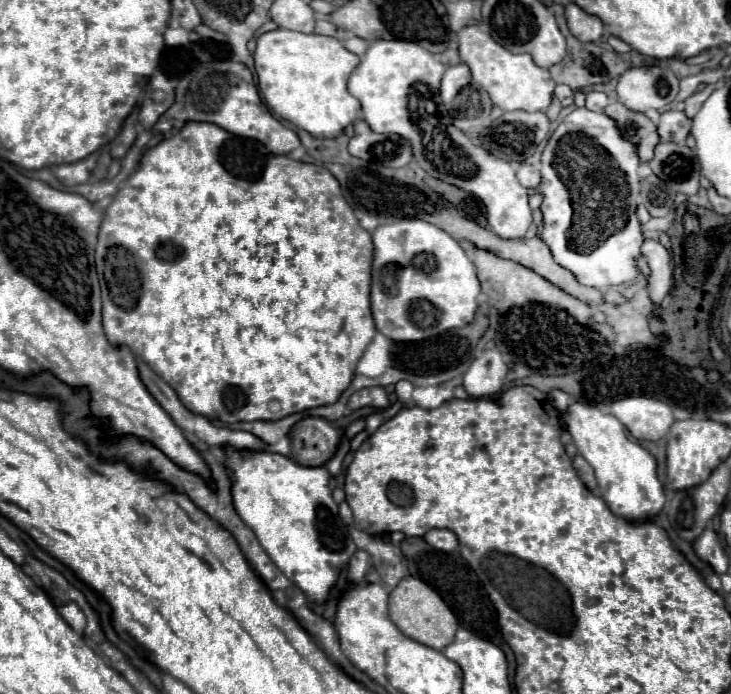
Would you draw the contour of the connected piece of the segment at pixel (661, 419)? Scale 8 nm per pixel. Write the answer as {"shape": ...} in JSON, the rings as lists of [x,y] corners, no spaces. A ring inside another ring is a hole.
{"shape":[[[649,397],[619,399],[611,405],[611,415],[615,415],[639,441],[657,441],[665,437],[665,433],[673,425],[671,407]]]}

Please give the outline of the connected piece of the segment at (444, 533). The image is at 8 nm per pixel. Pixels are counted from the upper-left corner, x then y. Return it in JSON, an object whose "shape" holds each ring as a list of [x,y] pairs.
{"shape":[[[431,529],[423,535],[425,543],[429,543],[431,547],[435,547],[437,551],[453,551],[457,549],[457,537],[453,533],[449,533],[447,529]]]}

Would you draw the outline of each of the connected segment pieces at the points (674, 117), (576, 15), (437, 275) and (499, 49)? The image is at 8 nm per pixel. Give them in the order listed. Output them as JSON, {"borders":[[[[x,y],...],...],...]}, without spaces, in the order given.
{"borders":[[[[673,109],[661,113],[659,123],[657,123],[657,133],[659,133],[661,141],[683,143],[689,129],[691,129],[691,121],[685,117],[685,113],[679,113]]],[[[569,3],[565,7],[565,17],[567,17],[567,25],[569,25],[571,33],[579,41],[593,41],[595,43],[595,41],[599,41],[603,37],[603,23],[601,23],[601,19],[585,13],[575,3]]],[[[399,219],[373,231],[371,313],[377,331],[395,343],[423,341],[473,323],[479,293],[475,265],[443,229],[421,219]]],[[[467,25],[457,31],[459,57],[469,67],[473,79],[489,93],[491,101],[503,111],[545,111],[551,103],[555,81],[547,69],[533,63],[529,53],[509,53],[503,45],[493,41],[493,37],[481,31],[477,25]]]]}

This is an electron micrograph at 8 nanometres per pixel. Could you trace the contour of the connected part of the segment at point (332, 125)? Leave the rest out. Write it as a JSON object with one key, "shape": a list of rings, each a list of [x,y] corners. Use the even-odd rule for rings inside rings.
{"shape":[[[275,29],[257,39],[253,59],[259,91],[267,107],[295,127],[305,129],[315,137],[331,139],[359,115],[359,101],[347,91],[347,79],[359,65],[359,57],[349,53],[339,39]]]}

